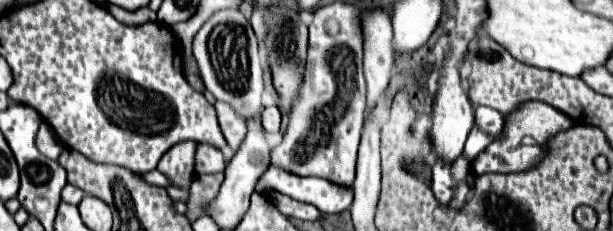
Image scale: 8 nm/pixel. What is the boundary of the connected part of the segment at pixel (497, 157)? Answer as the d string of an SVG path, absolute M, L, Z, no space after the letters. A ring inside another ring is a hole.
M524 102L512 116L506 116L506 126L504 126L504 136L496 142L492 142L484 152L476 156L472 162L472 172L474 174L486 174L486 172L524 172L534 168L538 162L542 162L548 154L548 142L574 126L572 118L566 114L554 110L548 104L542 102Z

